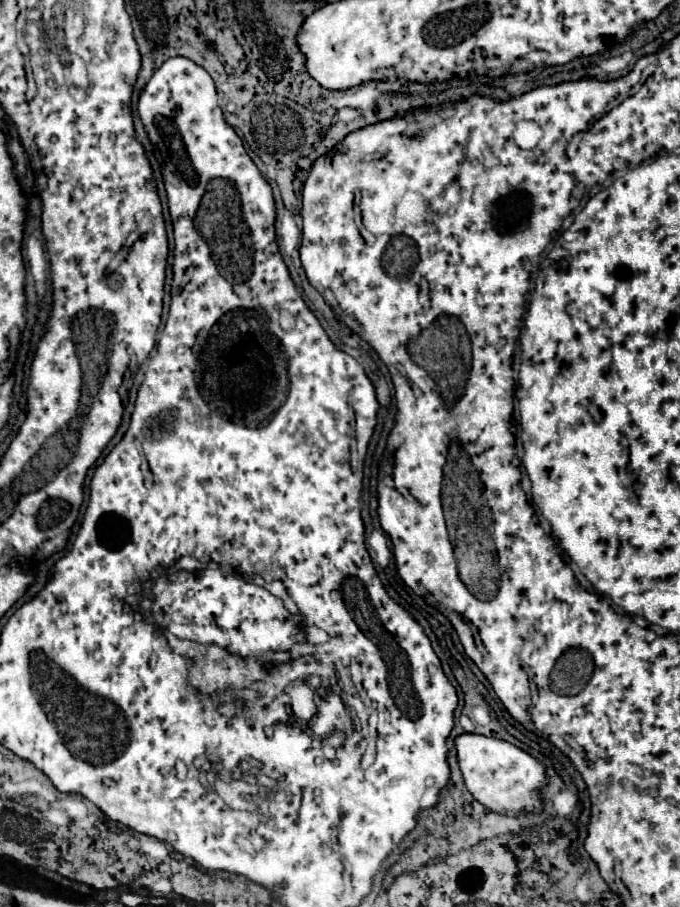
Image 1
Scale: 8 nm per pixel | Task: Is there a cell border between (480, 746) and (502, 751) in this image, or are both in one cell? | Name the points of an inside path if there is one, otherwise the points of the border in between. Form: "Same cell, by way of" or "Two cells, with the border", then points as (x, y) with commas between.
Same cell, by way of (481, 744)

